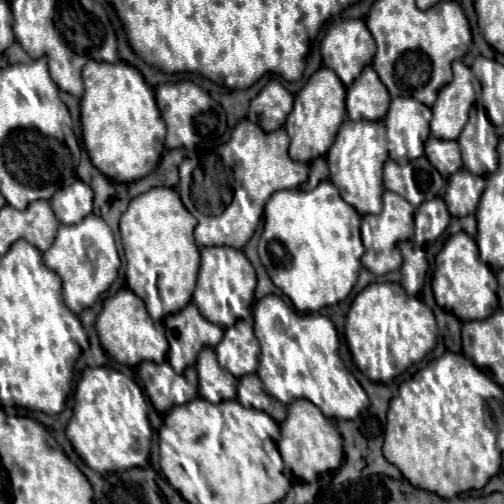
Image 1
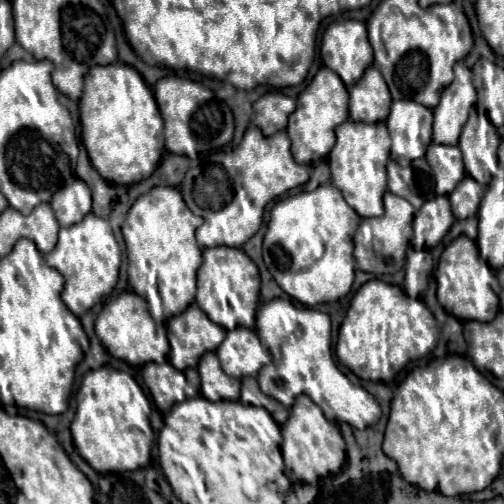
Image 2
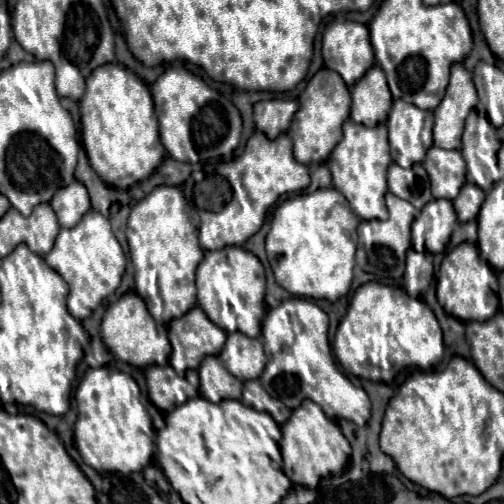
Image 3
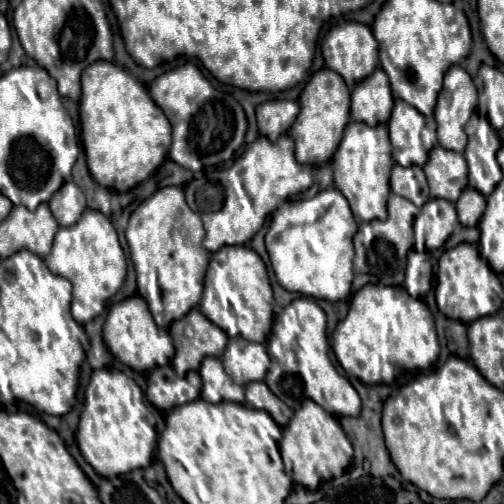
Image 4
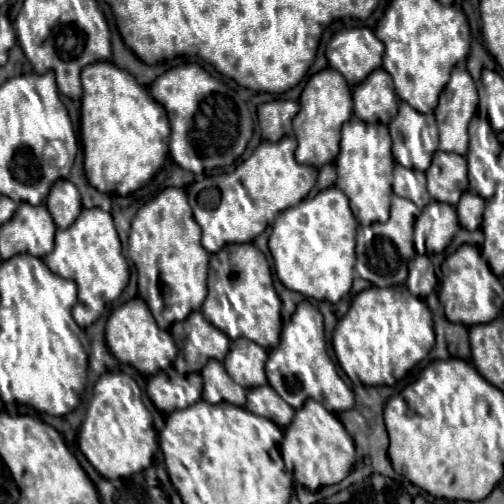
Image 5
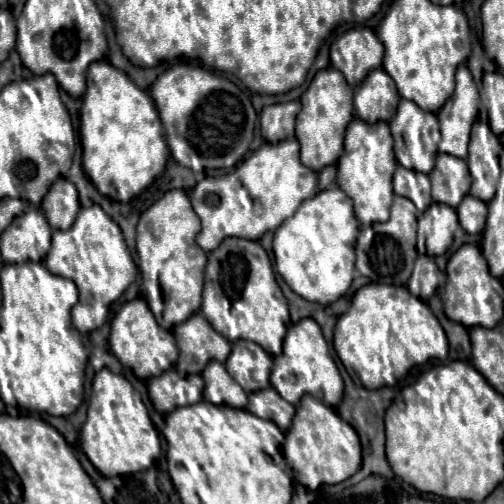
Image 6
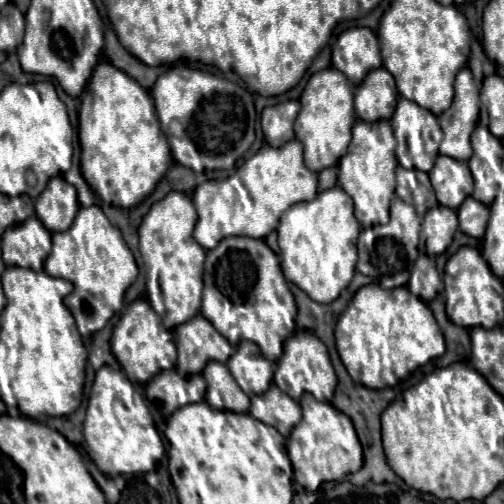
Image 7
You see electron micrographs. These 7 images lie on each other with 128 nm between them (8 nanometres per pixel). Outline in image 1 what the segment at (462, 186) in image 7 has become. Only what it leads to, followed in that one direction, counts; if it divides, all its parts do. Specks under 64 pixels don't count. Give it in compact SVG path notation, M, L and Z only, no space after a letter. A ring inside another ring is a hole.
M430 136L426 140L426 158L442 174L444 180L448 180L462 168L460 148L454 140L436 140L434 136Z

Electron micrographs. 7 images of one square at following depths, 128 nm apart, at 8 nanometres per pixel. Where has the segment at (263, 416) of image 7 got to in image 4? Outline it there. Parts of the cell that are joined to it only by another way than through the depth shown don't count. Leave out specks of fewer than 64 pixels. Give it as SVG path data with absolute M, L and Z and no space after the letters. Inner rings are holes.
M264 382L246 384L246 404L250 408L268 412L280 426L286 426L292 418L292 410L276 394L272 394Z

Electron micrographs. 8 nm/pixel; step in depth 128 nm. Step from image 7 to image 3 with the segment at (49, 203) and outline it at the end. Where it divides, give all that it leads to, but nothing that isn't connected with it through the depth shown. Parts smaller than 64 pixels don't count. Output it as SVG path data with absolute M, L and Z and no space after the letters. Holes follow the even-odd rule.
M72 182L72 184L60 188L60 192L56 192L56 196L50 200L50 206L56 212L60 226L72 228L72 224L78 224L80 216L84 216L84 212L90 210L88 192L86 192L84 184Z

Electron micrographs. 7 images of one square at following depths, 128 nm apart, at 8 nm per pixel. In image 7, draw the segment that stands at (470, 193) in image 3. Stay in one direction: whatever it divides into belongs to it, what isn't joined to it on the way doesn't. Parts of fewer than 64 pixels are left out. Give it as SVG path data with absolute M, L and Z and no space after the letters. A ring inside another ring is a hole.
M468 198L464 200L464 204L456 210L458 212L458 222L460 222L460 230L472 238L482 238L484 236L484 228L488 224L488 216L490 210L488 206L484 206L482 202Z

